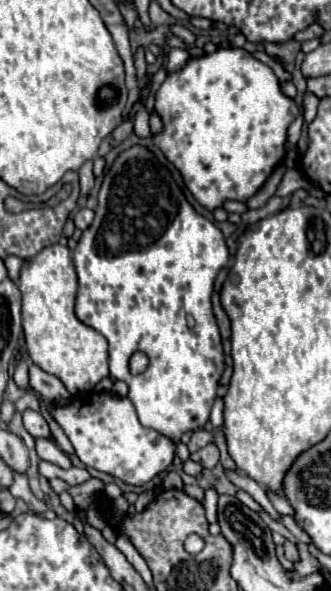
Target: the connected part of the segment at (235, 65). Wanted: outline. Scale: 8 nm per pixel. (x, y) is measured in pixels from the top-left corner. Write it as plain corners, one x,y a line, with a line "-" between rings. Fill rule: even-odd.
216,49
216,51
210,53
210,55
192,57
180,71
174,71
174,73
170,73
170,75
164,79
164,83
160,85
160,89
158,89
158,93
156,93
156,111
158,111
158,115
162,117
162,123
164,123
164,131
154,137
156,145
162,149
162,153
166,155
166,159
168,159
170,163
174,163
174,167
182,173
184,183
186,183
186,187
192,191
194,199
196,199
202,207
206,207
206,209
210,209
210,211
216,209
216,207
222,207
222,203
224,203
226,199
234,199
234,201
242,201
242,203
244,203
248,197
252,197
254,193
258,193
258,189
264,185
264,181
266,181
268,175
274,171
274,167
280,165
280,161
284,159
286,129
288,129
288,125
290,125
290,123
298,117
298,113
300,113
300,109
296,107
296,103
280,91
280,83
278,83
278,77
274,75
274,71
272,71
266,63
254,59
246,49

